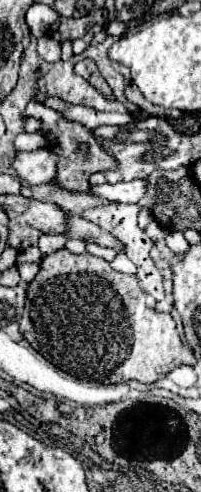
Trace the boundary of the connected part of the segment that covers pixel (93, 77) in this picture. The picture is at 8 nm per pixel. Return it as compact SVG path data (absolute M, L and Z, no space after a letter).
M90 68L90 72L88 72L88 82L104 96L104 98L108 98L108 100L114 100L114 94L112 94L112 90L110 90L110 86L106 84L106 80L100 76L100 72L98 70L92 70Z

